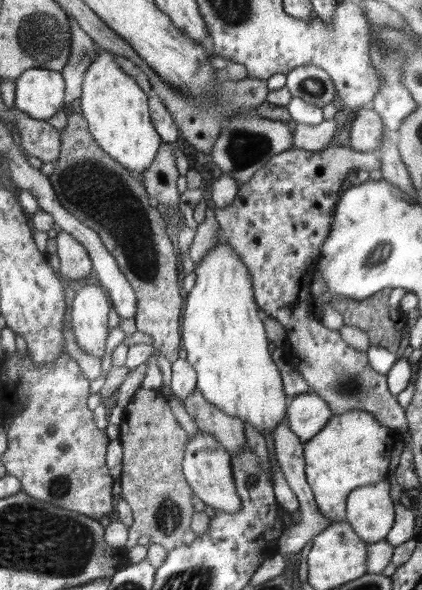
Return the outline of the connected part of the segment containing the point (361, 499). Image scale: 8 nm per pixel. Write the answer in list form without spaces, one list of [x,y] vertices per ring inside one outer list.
[[[388,480],[354,488],[347,495],[346,521],[366,544],[384,540],[395,520]]]

